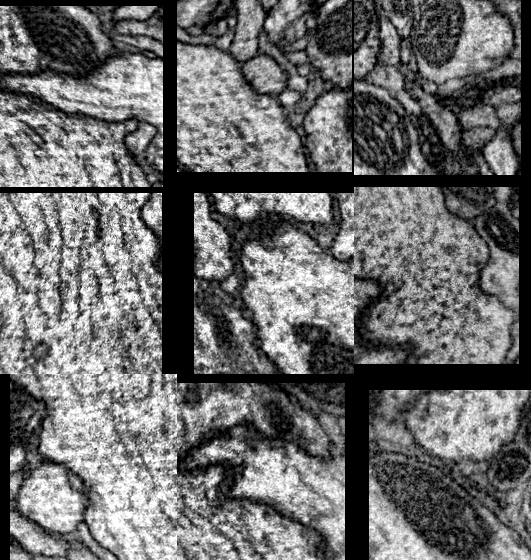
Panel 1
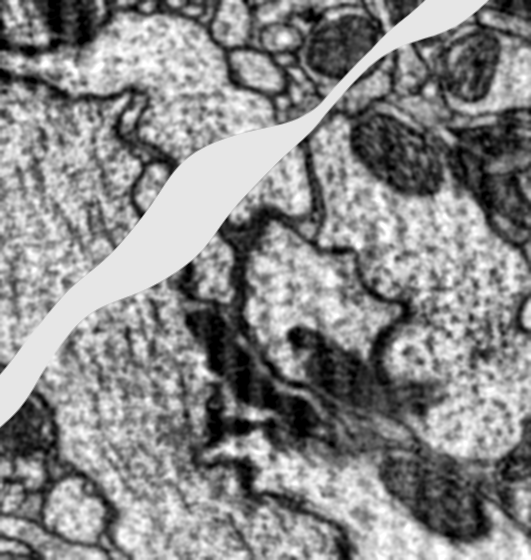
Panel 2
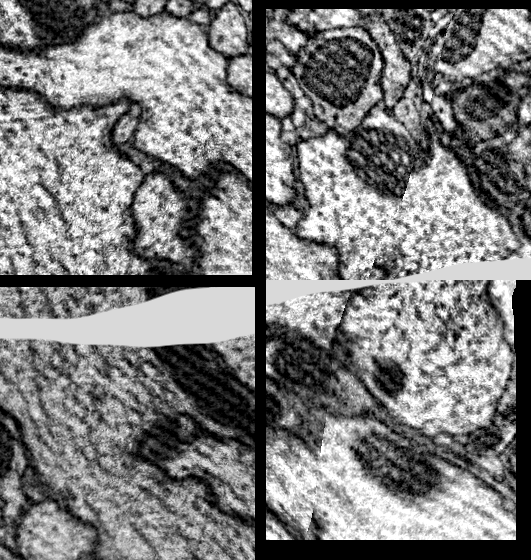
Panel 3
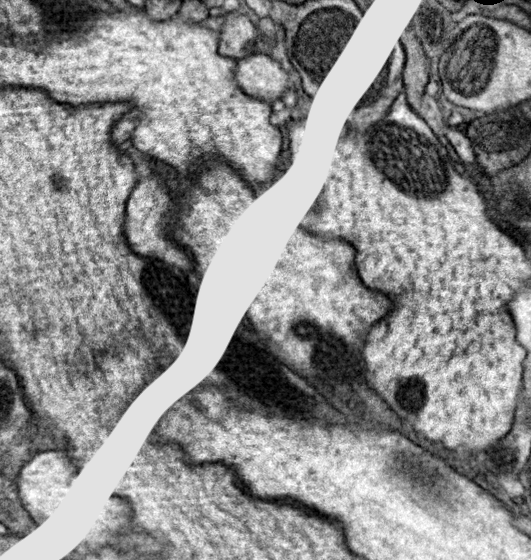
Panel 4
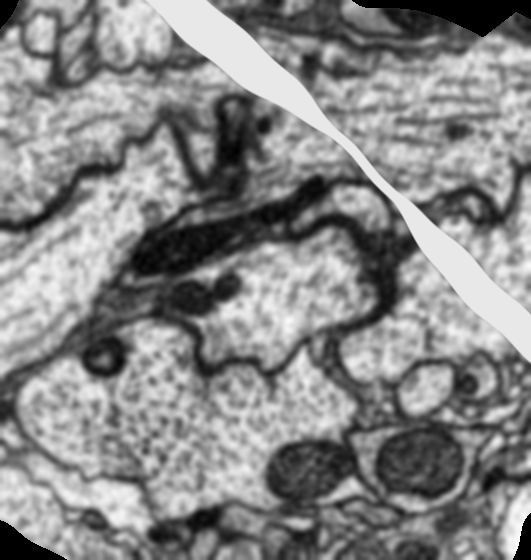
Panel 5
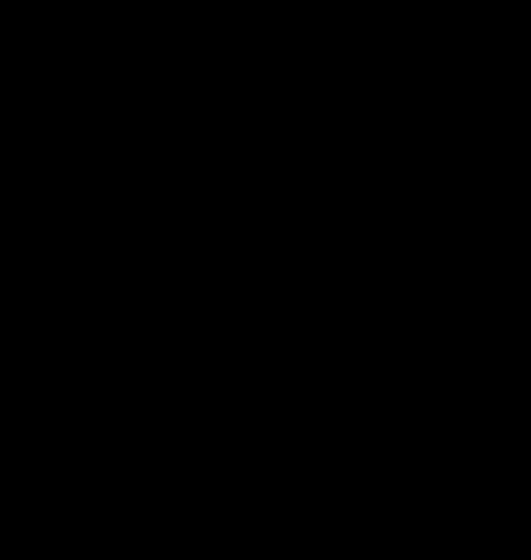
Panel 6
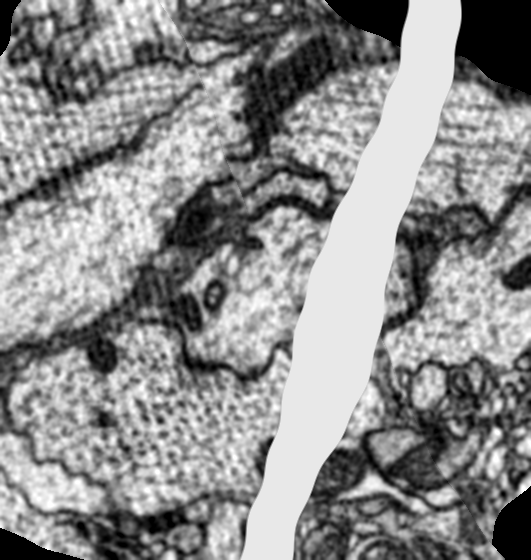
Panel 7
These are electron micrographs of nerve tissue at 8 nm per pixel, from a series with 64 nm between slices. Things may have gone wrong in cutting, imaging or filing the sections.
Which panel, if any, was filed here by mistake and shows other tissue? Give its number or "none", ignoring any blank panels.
none

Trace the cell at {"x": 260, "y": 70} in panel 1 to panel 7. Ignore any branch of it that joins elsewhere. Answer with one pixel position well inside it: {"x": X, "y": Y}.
{"x": 426, "y": 389}

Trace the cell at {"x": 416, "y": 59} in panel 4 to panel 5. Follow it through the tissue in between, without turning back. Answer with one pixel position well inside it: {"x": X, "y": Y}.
{"x": 386, "y": 516}

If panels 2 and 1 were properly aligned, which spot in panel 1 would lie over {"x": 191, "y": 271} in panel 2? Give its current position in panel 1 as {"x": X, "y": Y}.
{"x": 154, "y": 244}

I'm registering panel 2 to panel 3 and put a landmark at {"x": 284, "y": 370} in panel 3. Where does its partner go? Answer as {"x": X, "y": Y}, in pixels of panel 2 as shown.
{"x": 318, "y": 375}

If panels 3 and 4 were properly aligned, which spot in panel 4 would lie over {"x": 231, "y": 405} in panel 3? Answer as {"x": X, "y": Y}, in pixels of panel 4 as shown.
{"x": 262, "y": 379}

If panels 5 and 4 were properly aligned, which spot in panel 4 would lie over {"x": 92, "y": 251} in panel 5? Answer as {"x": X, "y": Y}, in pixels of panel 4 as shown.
{"x": 311, "y": 451}

